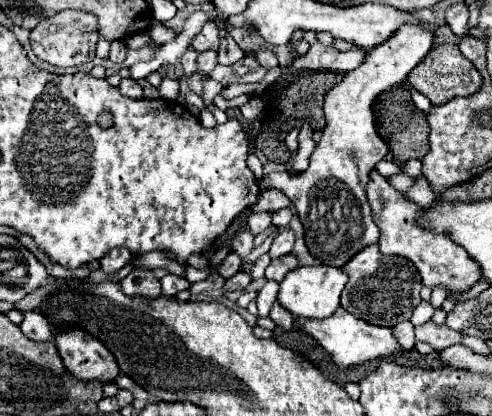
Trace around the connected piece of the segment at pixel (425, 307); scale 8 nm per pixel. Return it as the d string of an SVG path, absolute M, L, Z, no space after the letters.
M420 302L420 304L414 308L414 314L412 314L410 322L412 322L414 326L424 324L424 322L428 322L428 320L432 318L432 314L434 314L434 308L430 306L430 302Z

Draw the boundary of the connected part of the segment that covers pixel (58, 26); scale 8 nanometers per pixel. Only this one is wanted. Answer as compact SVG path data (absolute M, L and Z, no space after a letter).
M64 10L44 20L44 24L38 24L30 32L30 44L36 56L54 66L82 66L94 60L98 38L100 38L98 36L98 18L84 10Z

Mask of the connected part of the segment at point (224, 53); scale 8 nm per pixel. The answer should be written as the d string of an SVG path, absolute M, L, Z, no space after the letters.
M222 36L220 42L222 43L218 50L218 64L230 66L241 58L244 58L245 53L239 48L235 41L230 38L230 36Z

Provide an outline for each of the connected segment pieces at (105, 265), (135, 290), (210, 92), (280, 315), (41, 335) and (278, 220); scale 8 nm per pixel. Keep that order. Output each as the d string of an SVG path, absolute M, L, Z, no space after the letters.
M114 248L114 250L110 250L108 254L102 256L100 264L102 264L102 270L104 270L104 272L114 274L114 272L118 272L124 264L128 264L130 258L132 258L132 254L130 254L126 248Z
M136 268L132 270L122 282L122 292L128 296L146 296L146 298L154 298L154 296L162 296L160 290L160 280L154 276L152 270L144 270L144 268Z
M206 78L204 80L204 98L206 98L206 106L214 112L216 110L216 106L212 104L212 98L216 96L216 94L220 94L222 92L222 84L220 82L214 82L214 80L210 80L210 78Z
M276 300L274 304L272 304L272 310L270 310L270 318L280 326L280 328L284 328L284 330L292 330L292 326L294 326L294 320L292 320L292 314Z
M36 310L24 312L20 330L24 332L24 336L28 336L34 342L44 342L44 340L50 340L50 336L52 336L52 328L48 328L48 324L44 324L44 316L40 316L40 312L36 312Z
M282 208L282 210L276 210L272 212L272 224L274 226L288 226L288 222L292 220L292 210L290 208Z

